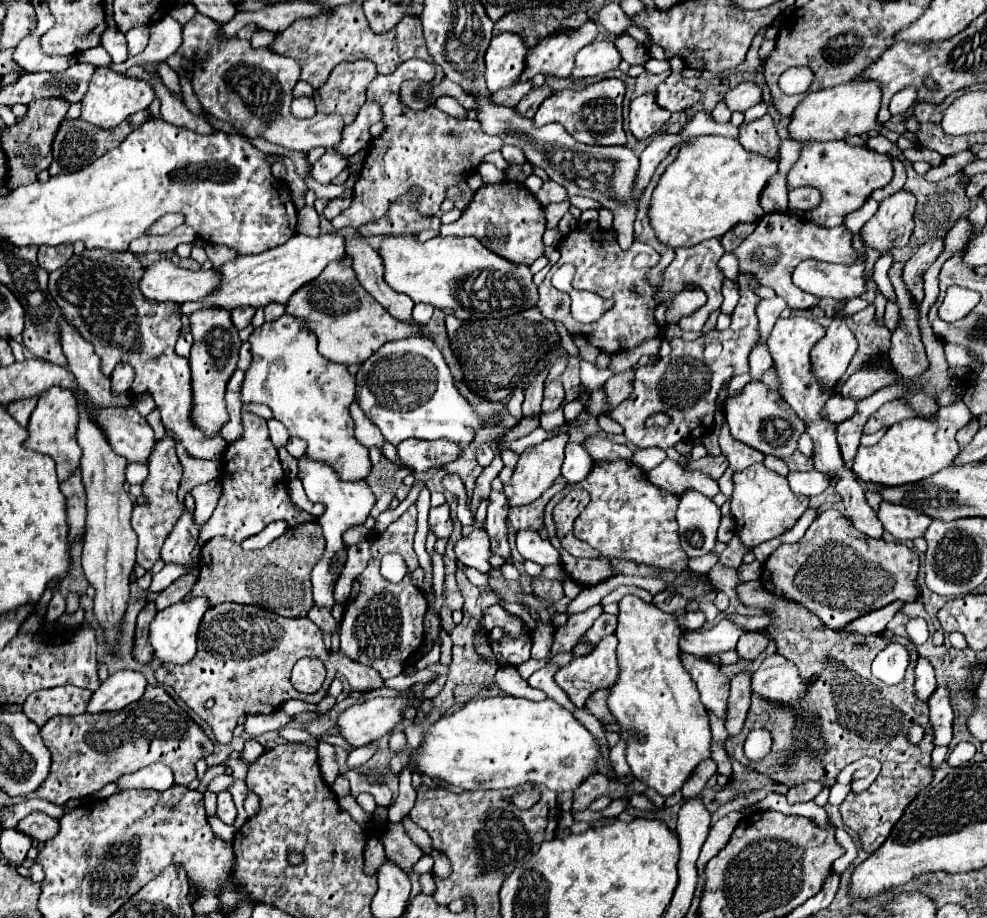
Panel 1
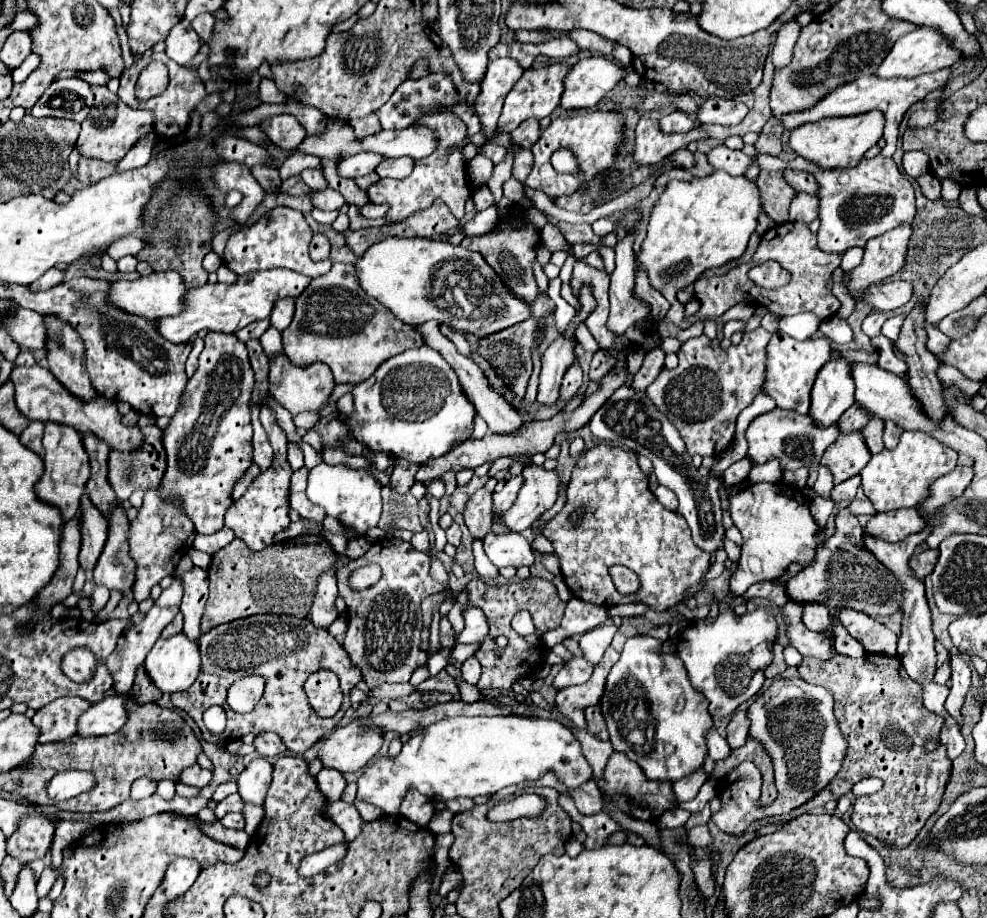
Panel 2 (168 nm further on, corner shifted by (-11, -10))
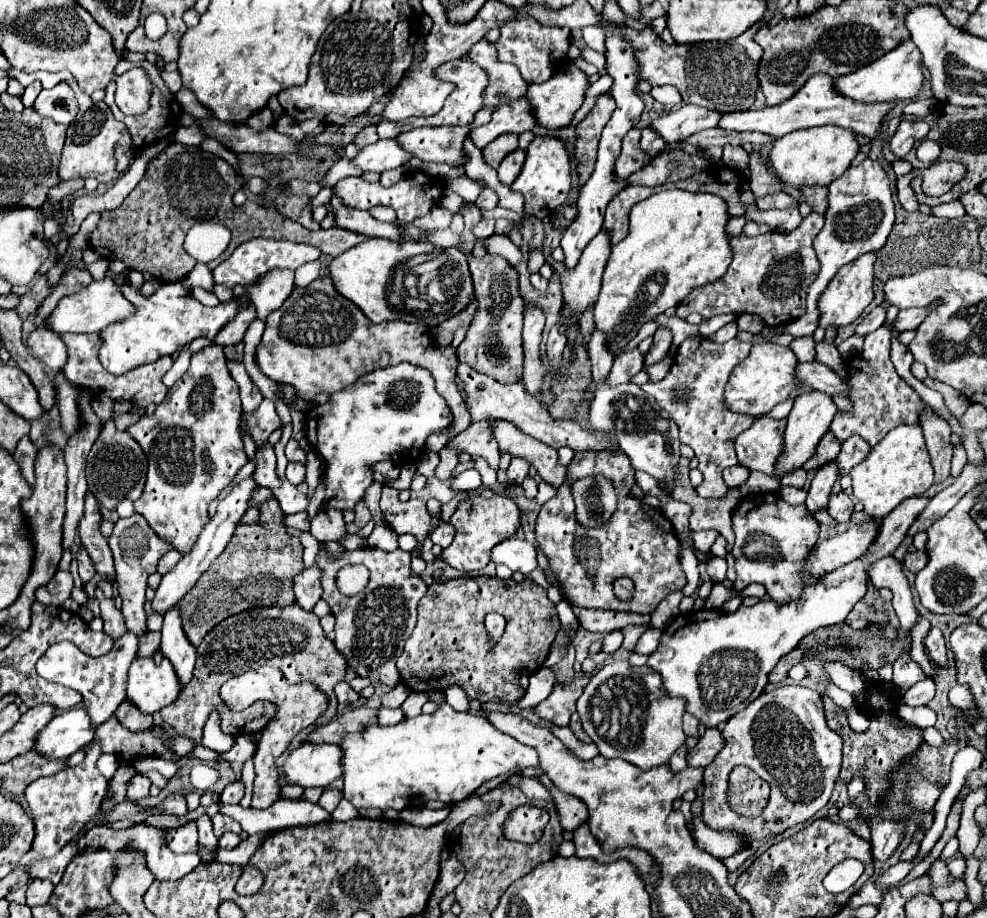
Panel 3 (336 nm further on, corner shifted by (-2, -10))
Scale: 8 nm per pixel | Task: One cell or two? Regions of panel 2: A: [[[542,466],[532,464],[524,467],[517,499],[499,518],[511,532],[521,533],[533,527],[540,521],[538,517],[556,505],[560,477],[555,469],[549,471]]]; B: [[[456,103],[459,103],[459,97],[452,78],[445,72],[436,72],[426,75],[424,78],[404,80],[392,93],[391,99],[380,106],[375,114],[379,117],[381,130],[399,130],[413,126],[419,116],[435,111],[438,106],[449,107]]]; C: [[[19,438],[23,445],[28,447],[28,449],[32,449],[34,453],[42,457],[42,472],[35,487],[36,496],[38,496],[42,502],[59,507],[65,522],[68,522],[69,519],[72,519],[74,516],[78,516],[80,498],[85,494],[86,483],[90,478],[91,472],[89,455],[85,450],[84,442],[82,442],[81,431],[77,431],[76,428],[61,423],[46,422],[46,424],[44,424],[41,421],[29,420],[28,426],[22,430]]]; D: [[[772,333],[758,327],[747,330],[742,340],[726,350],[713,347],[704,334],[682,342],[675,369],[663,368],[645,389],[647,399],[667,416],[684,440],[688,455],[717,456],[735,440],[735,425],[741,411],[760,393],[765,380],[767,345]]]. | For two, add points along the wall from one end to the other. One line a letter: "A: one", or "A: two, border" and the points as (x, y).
A: one
B: one
C: two, border (45, 424), (42, 434), (44, 452), (42, 457)
D: one

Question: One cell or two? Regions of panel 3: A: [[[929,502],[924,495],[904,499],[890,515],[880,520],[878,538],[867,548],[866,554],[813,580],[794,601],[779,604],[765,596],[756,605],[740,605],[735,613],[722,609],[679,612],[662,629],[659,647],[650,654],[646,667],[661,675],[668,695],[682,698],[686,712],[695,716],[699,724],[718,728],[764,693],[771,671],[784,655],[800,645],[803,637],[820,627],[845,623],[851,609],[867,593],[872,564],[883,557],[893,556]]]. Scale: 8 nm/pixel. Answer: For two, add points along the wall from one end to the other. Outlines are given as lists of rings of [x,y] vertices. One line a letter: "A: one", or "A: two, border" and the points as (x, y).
A: one

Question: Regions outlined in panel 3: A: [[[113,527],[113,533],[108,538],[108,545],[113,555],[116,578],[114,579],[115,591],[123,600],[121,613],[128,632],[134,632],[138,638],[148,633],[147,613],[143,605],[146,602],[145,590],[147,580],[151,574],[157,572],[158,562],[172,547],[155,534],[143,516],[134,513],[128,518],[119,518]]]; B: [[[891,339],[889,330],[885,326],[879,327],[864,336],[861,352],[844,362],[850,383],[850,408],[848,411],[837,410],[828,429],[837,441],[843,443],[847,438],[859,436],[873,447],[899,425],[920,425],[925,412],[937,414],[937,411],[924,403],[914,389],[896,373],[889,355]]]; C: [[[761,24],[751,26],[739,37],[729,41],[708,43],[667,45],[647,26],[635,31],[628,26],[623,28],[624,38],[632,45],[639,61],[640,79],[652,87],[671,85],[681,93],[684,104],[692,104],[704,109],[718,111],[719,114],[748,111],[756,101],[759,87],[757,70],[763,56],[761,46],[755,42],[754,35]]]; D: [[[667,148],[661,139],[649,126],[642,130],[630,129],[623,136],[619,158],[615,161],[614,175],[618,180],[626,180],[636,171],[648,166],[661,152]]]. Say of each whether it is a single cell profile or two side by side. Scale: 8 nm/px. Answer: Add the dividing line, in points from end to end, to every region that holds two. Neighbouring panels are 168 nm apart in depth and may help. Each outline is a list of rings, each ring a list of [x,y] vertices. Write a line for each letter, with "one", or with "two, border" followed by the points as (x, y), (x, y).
A: one
B: one
C: one
D: two, border (641, 130), (639, 146), (649, 161)

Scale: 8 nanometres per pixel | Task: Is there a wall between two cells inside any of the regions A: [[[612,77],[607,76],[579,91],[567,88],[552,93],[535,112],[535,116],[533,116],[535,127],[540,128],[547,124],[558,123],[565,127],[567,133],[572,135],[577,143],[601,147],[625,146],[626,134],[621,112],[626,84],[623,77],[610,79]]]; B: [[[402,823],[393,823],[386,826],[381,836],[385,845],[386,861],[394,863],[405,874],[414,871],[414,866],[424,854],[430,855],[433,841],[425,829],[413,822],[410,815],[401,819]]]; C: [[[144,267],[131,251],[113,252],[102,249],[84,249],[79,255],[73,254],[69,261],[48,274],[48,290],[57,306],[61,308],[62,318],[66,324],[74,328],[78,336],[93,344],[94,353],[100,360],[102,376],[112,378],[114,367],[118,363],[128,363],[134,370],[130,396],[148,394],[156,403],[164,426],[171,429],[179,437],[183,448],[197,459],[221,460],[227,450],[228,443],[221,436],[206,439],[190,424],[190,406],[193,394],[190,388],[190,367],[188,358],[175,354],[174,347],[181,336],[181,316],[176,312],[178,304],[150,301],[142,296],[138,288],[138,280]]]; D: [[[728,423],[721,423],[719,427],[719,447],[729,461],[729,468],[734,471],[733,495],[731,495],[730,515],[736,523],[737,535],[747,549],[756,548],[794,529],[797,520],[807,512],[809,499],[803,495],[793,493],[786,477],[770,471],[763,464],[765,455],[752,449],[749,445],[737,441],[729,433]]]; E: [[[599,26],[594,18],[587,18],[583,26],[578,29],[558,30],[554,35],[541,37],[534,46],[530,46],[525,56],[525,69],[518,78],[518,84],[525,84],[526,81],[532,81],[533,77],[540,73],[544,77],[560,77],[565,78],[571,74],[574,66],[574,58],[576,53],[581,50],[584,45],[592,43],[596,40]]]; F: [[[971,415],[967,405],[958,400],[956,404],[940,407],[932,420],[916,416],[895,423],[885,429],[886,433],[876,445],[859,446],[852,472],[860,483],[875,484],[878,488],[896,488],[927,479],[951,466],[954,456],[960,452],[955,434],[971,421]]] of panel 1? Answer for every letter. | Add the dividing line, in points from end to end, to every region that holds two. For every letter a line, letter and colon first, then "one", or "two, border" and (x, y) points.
A: one
B: two, border (402, 823), (405, 832), (423, 854)
C: one
D: two, border (762, 463), (756, 462), (735, 472)
E: one
F: one

